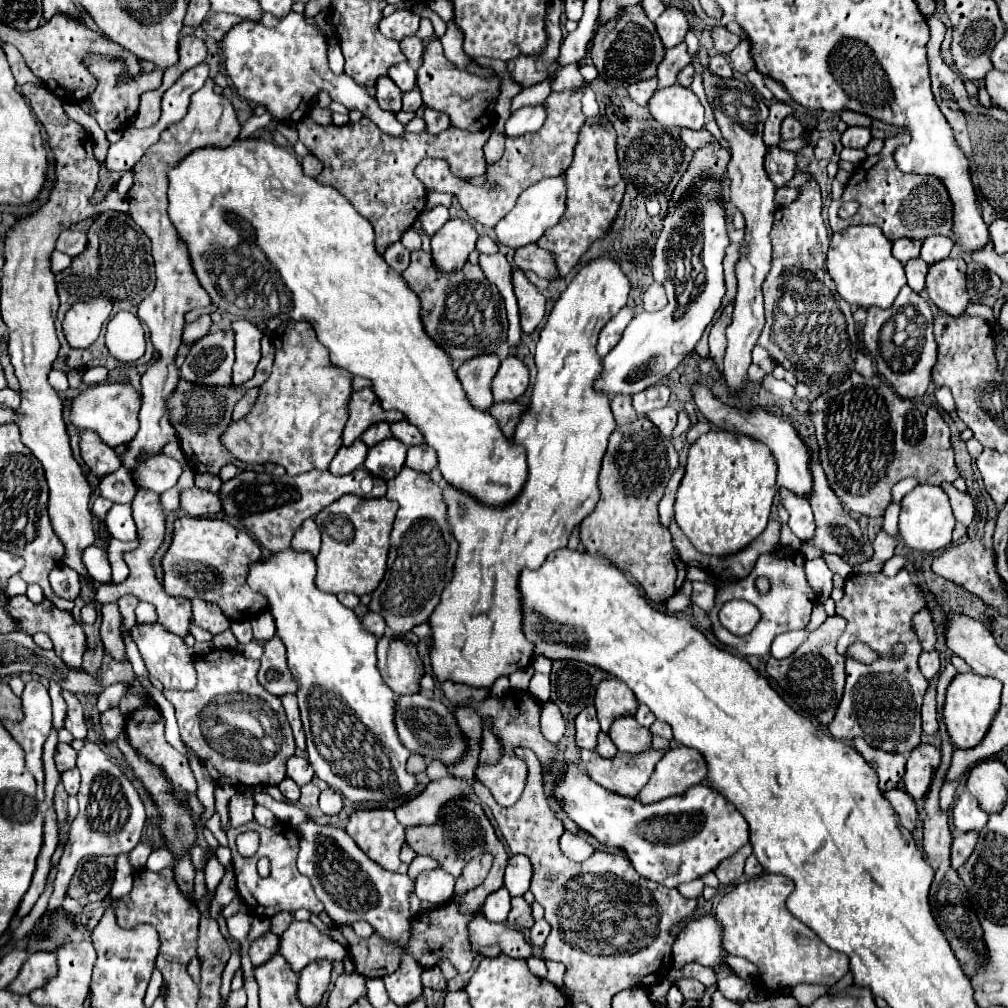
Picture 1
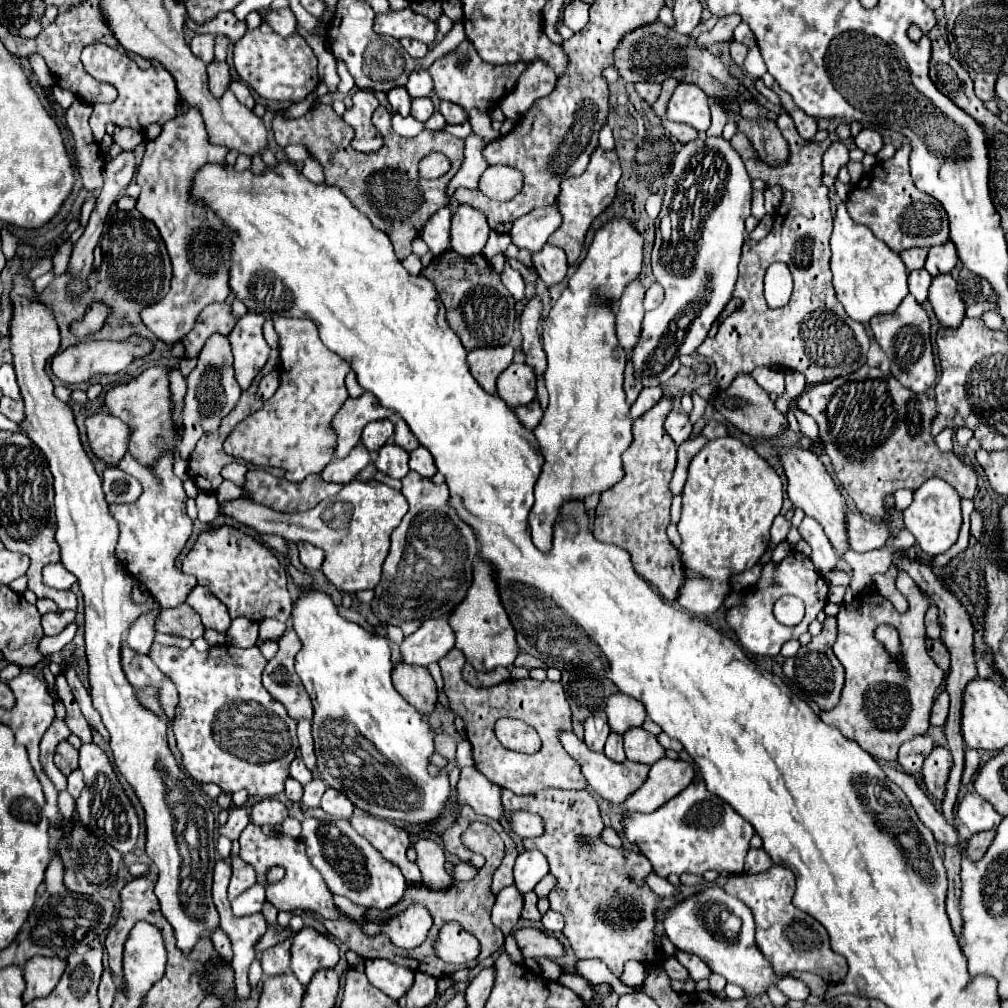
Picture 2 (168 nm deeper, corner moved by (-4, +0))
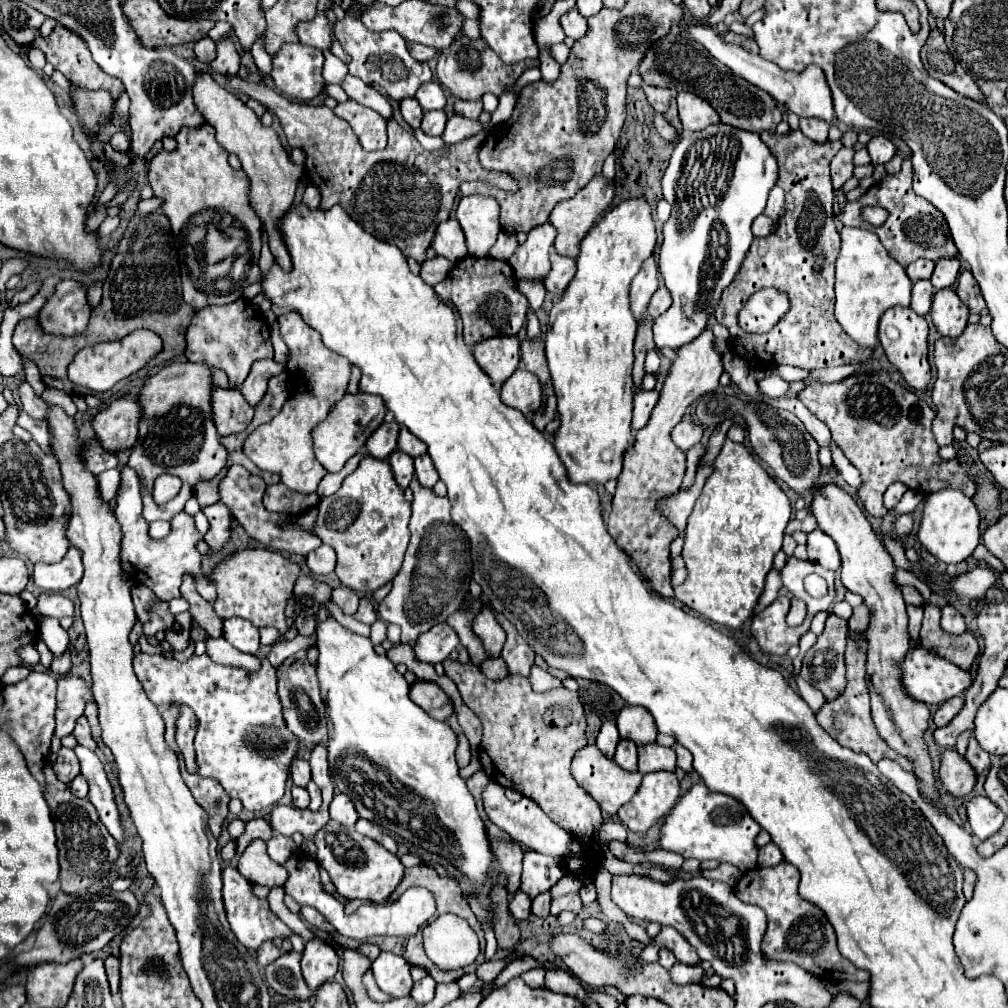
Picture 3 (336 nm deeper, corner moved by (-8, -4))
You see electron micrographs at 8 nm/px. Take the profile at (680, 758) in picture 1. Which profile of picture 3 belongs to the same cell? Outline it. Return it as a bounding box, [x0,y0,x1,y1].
[618,772,680,832]

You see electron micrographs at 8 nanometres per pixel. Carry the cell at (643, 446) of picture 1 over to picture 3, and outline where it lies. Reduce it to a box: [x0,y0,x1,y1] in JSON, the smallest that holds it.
[608,328,724,598]

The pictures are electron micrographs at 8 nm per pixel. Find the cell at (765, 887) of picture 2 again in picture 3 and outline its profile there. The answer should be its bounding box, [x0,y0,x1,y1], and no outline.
[734,862,868,984]

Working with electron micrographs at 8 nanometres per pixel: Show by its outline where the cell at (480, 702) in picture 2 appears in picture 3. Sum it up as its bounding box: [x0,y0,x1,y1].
[442,658,672,882]

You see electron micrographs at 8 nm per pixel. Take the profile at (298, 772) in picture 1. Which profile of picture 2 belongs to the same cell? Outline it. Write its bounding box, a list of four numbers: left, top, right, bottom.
[290,756,312,784]

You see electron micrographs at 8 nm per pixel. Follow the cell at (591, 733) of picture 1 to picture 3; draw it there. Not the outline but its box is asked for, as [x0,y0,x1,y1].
[596,720,620,758]

